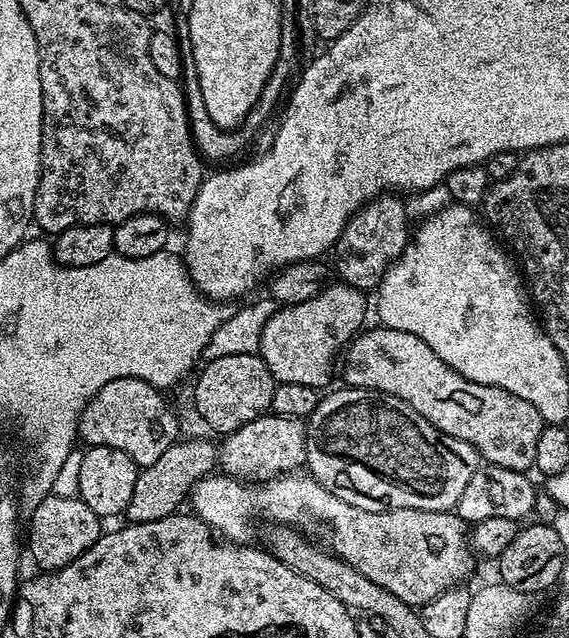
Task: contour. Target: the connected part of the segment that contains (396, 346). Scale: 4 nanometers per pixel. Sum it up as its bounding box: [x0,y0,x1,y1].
[344,326,546,473]

